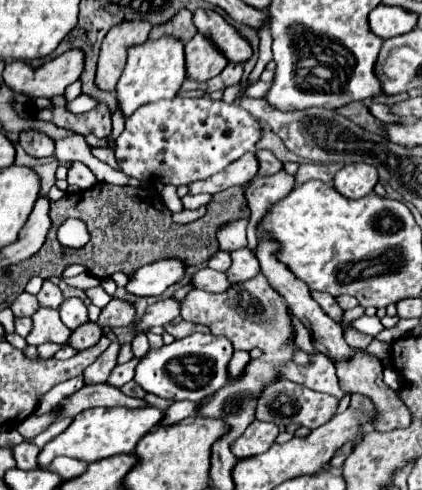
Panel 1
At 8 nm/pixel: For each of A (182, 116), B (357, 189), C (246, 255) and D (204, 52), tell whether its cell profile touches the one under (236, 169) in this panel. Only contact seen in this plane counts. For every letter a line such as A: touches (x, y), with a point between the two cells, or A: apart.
A: touches (223, 169)
B: apart
C: apart
D: apart

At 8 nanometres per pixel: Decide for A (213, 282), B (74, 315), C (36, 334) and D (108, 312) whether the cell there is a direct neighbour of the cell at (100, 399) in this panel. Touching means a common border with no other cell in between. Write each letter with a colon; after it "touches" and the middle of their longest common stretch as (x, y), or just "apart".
A: apart
B: apart
C: apart
D: apart

